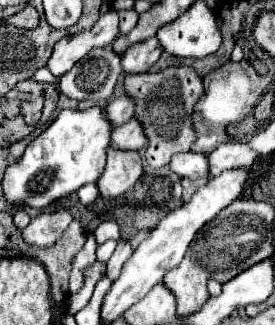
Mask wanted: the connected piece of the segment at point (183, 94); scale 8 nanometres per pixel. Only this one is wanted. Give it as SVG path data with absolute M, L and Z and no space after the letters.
M163 68L155 74L125 74L123 80L125 94L135 104L135 118L141 122L143 132L147 136L145 160L147 164L169 164L171 156L177 152L189 150L189 134L191 134L191 114L193 106L201 98L203 82L193 68Z

